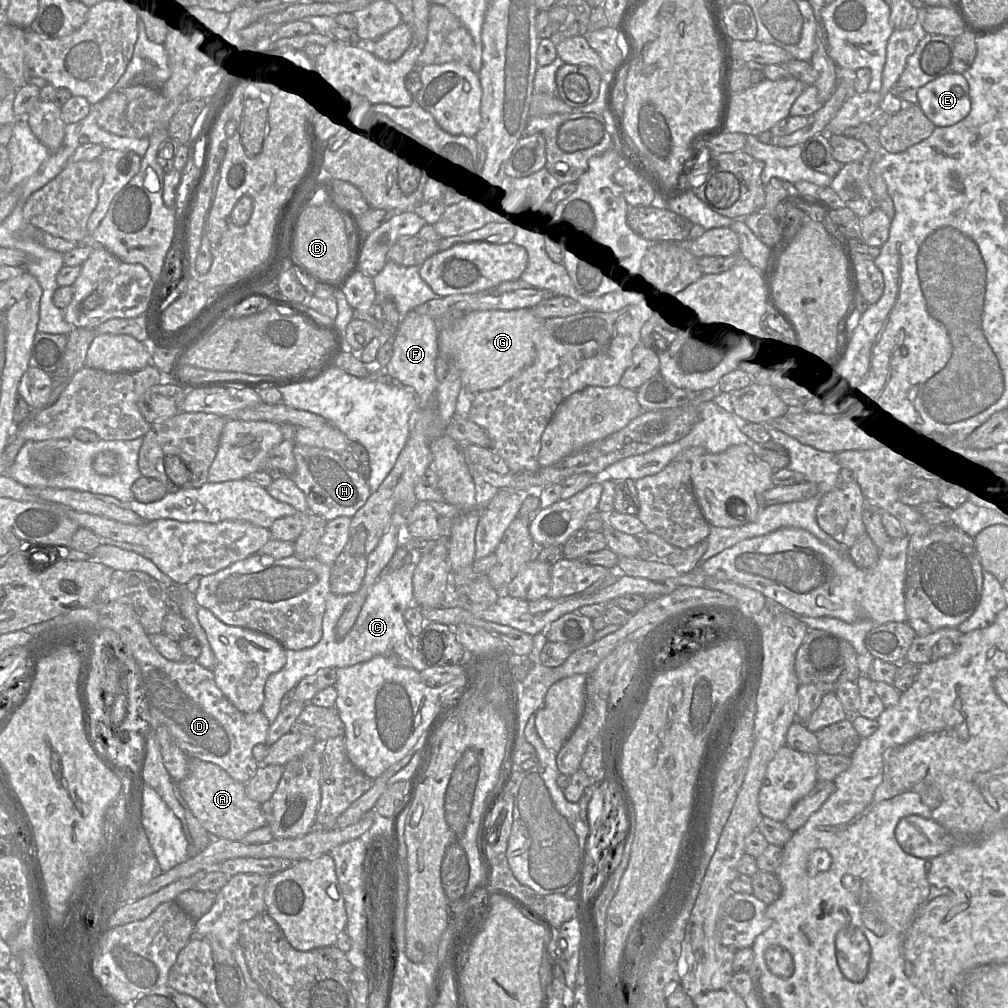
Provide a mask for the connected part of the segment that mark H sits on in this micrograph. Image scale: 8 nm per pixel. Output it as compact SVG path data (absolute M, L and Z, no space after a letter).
M296 443L293 453L296 470L291 478L305 494L311 513L320 515L327 521L339 516L352 517L371 495L367 480L356 471L348 469L338 453Z

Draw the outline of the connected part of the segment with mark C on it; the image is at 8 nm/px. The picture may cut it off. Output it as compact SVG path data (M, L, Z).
M414 560L404 564L390 573L381 572L377 581L370 588L353 627L342 639L337 638L335 626L346 606L352 601L352 595L335 595L332 592L327 594L320 640L313 646L302 650L285 648L284 666L266 679L261 711L270 724L280 711L283 696L293 689L302 678L315 673L320 668L348 667L380 655L396 656L401 664L418 671L427 668L417 649L417 637L410 633L403 617L404 611L415 605L412 579L417 562Z

